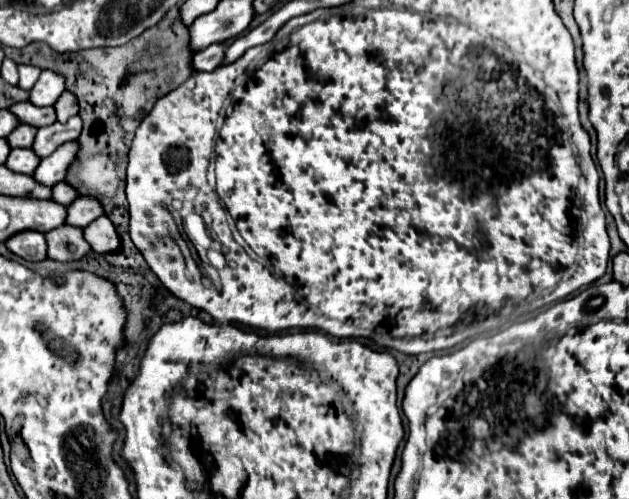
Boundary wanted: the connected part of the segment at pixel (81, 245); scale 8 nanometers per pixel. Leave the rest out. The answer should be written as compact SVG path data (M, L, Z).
M60 226L46 234L48 244L48 258L56 262L70 262L80 260L90 252L90 244L82 236L82 228L74 226Z

